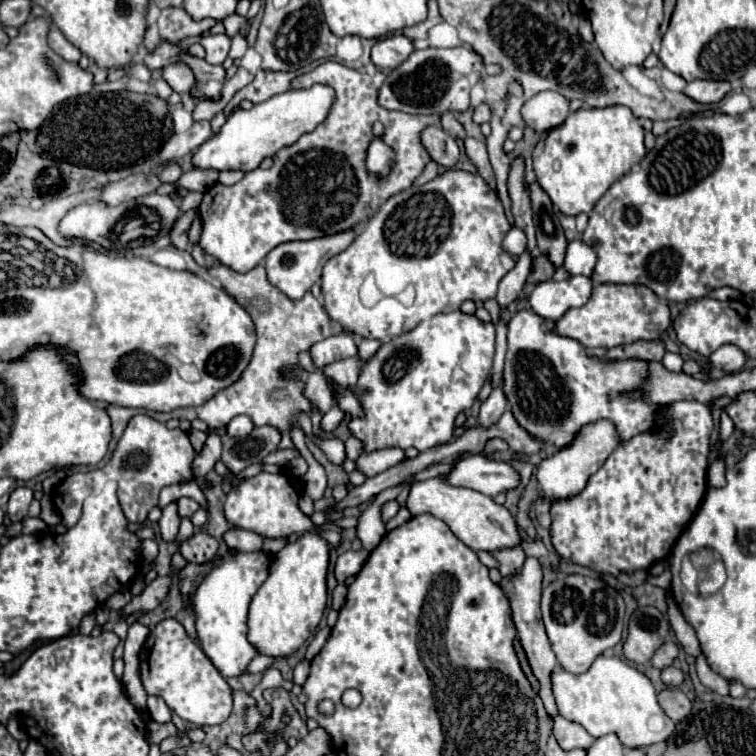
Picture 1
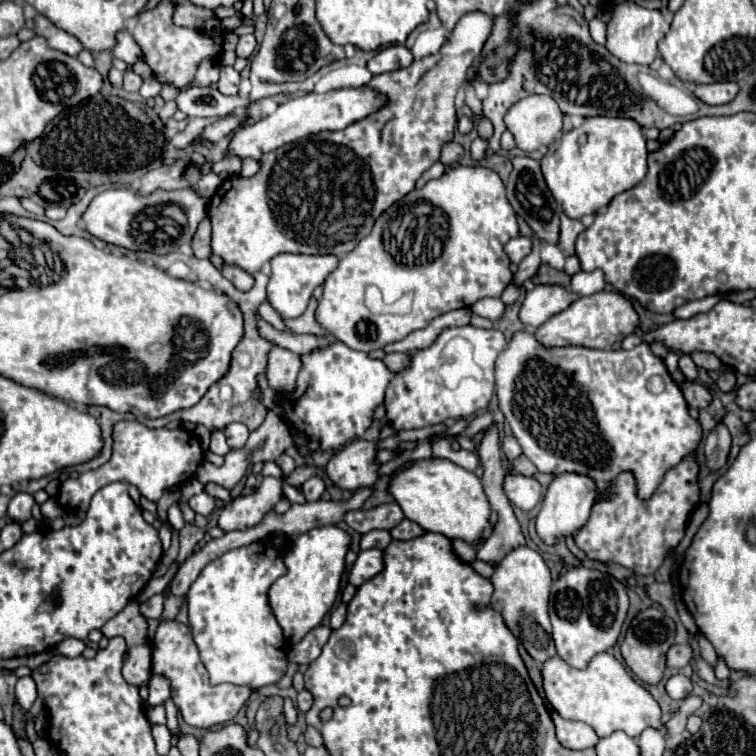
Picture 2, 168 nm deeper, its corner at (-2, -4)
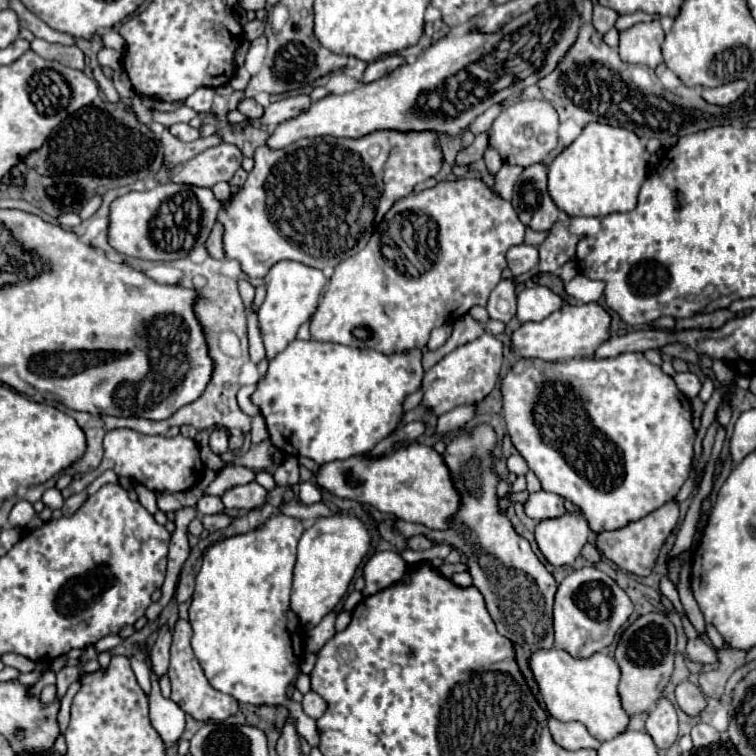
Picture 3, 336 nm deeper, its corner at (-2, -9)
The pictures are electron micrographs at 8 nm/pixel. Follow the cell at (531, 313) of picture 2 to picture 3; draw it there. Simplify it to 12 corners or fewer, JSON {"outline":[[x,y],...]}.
{"outline":[[543,285],[517,295],[519,323],[541,321],[563,299]]}

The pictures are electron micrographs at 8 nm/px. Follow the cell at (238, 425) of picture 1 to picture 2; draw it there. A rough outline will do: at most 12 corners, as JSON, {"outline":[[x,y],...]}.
{"outline":[[241,422],[225,428],[227,444],[243,448],[249,438],[249,428]]}

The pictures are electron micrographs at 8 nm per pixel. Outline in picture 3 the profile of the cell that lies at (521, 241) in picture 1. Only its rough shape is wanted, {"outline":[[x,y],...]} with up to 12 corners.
{"outline":[[515,245],[507,251],[513,275],[539,263],[537,247]]}

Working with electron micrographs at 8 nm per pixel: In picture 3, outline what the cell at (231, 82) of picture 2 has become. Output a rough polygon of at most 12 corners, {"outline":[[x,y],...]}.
{"outline":[[243,99],[239,111],[251,119],[259,119],[263,107],[253,99]]}

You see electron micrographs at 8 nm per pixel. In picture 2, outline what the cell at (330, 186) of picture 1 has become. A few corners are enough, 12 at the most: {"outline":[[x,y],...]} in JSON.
{"outline":[[493,18],[373,76],[377,112],[285,144],[209,200],[255,274],[347,254],[457,128]]}

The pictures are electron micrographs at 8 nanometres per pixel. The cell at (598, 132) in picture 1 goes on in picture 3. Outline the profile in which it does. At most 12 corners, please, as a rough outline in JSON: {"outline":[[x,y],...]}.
{"outline":[[589,123],[549,165],[577,217],[631,211],[645,181],[633,131]]}

